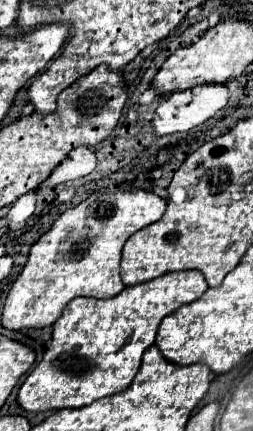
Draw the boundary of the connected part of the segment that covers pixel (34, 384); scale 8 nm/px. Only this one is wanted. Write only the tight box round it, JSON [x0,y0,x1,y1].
[18,269,206,413]

